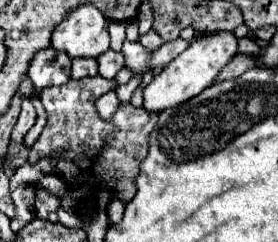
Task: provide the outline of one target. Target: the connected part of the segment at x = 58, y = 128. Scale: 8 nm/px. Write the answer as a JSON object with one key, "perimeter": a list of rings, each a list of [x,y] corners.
{"perimeter":[[[86,77],[86,79],[72,79],[62,87],[46,87],[40,91],[40,101],[48,113],[48,123],[28,153],[28,163],[38,163],[44,157],[58,155],[62,161],[56,161],[52,173],[58,175],[66,187],[70,183],[72,189],[84,187],[90,193],[82,195],[76,203],[76,209],[88,209],[96,205],[100,193],[106,189],[110,197],[128,203],[136,193],[136,175],[140,161],[148,153],[148,135],[156,127],[158,115],[152,115],[152,125],[118,125],[118,145],[106,145],[106,141],[114,133],[114,125],[104,121],[96,113],[96,99],[114,89],[116,79],[102,79]]]}

